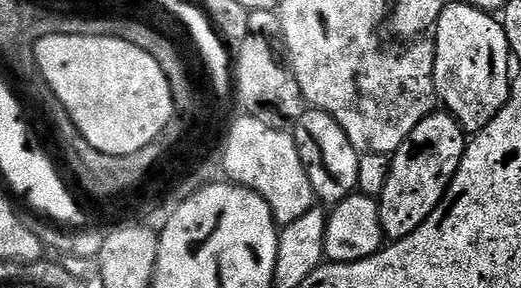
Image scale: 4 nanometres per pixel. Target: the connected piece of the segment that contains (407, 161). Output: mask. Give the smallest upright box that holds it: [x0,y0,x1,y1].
[379,109,467,241]

